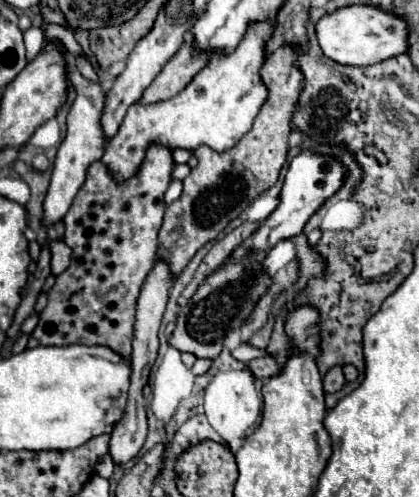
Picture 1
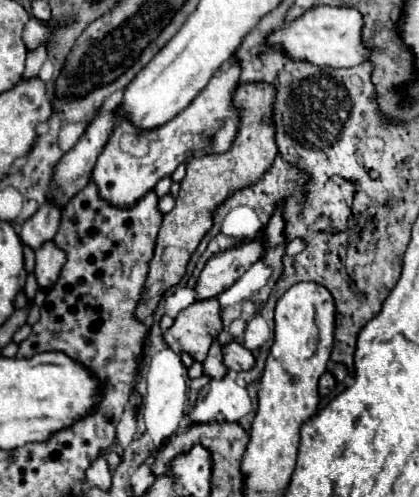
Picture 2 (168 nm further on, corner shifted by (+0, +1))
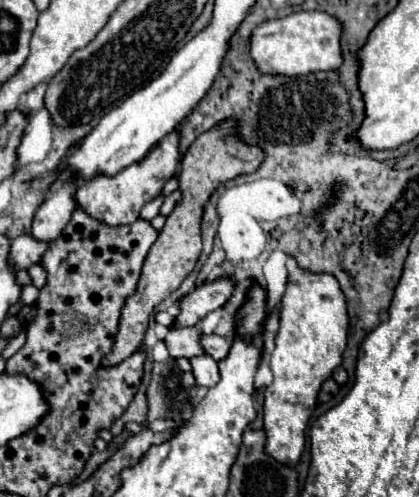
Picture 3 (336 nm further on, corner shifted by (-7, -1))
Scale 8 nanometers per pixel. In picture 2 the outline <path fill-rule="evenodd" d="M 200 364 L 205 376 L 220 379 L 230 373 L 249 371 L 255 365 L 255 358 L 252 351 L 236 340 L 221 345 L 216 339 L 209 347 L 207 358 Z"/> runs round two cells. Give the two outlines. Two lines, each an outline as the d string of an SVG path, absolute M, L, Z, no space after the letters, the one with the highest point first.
M218 339L212 342L207 358L200 364L203 374L211 379L220 379L230 374L228 368L223 364L223 349Z
M233 340L222 345L223 364L228 368L229 373L236 374L241 371L249 371L255 365L255 358L252 351L241 346L240 342Z

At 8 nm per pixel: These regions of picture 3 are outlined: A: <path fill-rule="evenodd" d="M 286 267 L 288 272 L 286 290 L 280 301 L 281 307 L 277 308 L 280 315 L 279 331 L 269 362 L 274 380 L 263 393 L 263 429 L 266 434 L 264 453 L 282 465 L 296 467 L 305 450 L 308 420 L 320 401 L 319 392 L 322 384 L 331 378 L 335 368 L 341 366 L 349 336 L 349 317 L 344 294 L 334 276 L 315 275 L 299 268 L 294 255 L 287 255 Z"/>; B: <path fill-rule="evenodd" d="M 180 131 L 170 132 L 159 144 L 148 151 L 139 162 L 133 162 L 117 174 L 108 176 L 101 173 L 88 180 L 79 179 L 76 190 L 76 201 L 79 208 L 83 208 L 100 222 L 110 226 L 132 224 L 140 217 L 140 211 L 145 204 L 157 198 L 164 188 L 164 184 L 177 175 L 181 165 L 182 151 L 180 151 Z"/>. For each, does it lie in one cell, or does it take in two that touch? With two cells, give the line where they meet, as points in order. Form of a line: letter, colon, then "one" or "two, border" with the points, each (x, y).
A: one
B: one

